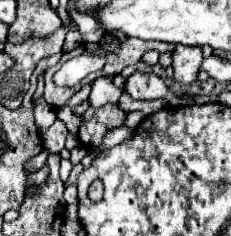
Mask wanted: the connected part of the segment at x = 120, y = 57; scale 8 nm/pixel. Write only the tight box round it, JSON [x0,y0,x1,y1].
[97,39,175,69]

